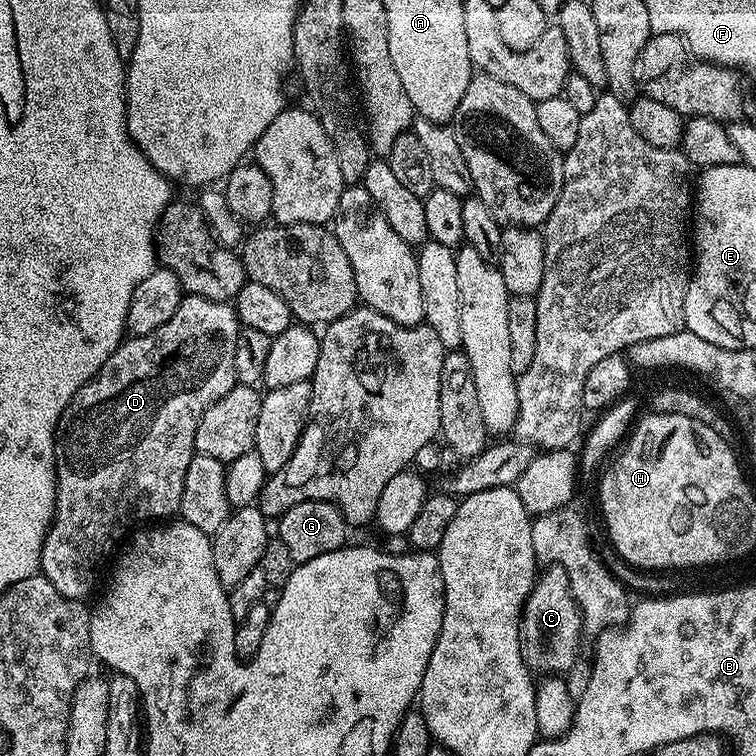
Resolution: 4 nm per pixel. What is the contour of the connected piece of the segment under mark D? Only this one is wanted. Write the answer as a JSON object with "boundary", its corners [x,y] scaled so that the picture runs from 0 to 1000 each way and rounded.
{"boundary":[[[274,389],[245,390],[235,410],[230,410],[230,421],[225,421],[225,426],[214,426],[214,431],[209,431],[209,437],[192,444],[175,444],[165,448],[159,459],[151,463],[146,475],[134,484],[127,499],[119,505],[114,505],[114,511],[108,511],[108,516],[103,516],[103,521],[98,521],[98,526],[90,533],[82,548],[74,574],[74,643],[77,647],[74,680],[63,698],[63,709],[58,713],[58,728],[53,734],[53,757],[79,786],[94,794],[115,795],[116,787],[127,778],[127,766],[132,762],[131,751],[136,749],[138,739],[148,729],[151,729],[149,731],[155,729],[156,721],[176,702],[177,696],[190,690],[184,690],[184,688],[190,688],[194,683],[228,685],[237,679],[241,648],[246,638],[246,622],[251,622],[251,611],[255,603],[261,602],[262,558],[267,558],[267,548],[272,548],[272,542],[279,534],[288,532],[288,526],[294,526],[294,521],[304,521],[304,516],[315,507],[310,489],[310,463],[315,458],[315,442],[319,433],[317,419],[306,401]]]}

